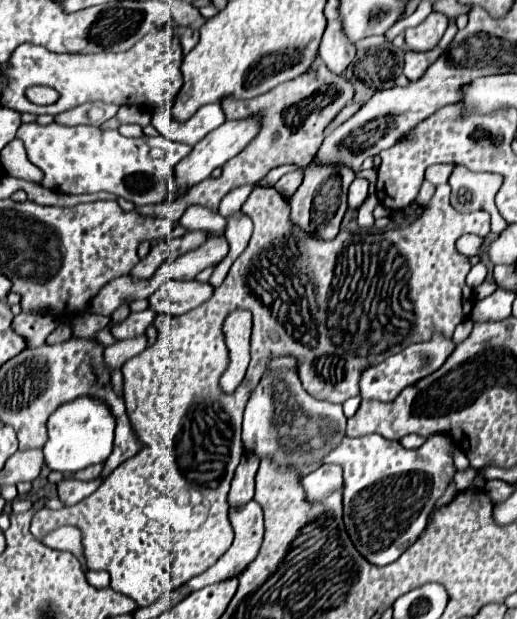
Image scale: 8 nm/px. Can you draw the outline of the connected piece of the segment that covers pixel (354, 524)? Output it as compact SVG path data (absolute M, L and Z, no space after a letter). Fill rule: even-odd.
M363 435L357 439L345 437L333 451L329 451L323 459L316 463L304 466L301 469L302 476L315 471L324 463L339 463L343 467L345 477L345 489L343 489L343 505L345 505L345 529L355 545L355 549L377 567L393 563L401 553L411 547L417 537L425 531L427 517L435 507L435 501L439 495L443 495L443 489L453 479L453 457L451 451L455 449L455 443L447 435L435 435L429 437L427 443L419 449L403 449L401 443L389 441L381 435Z

